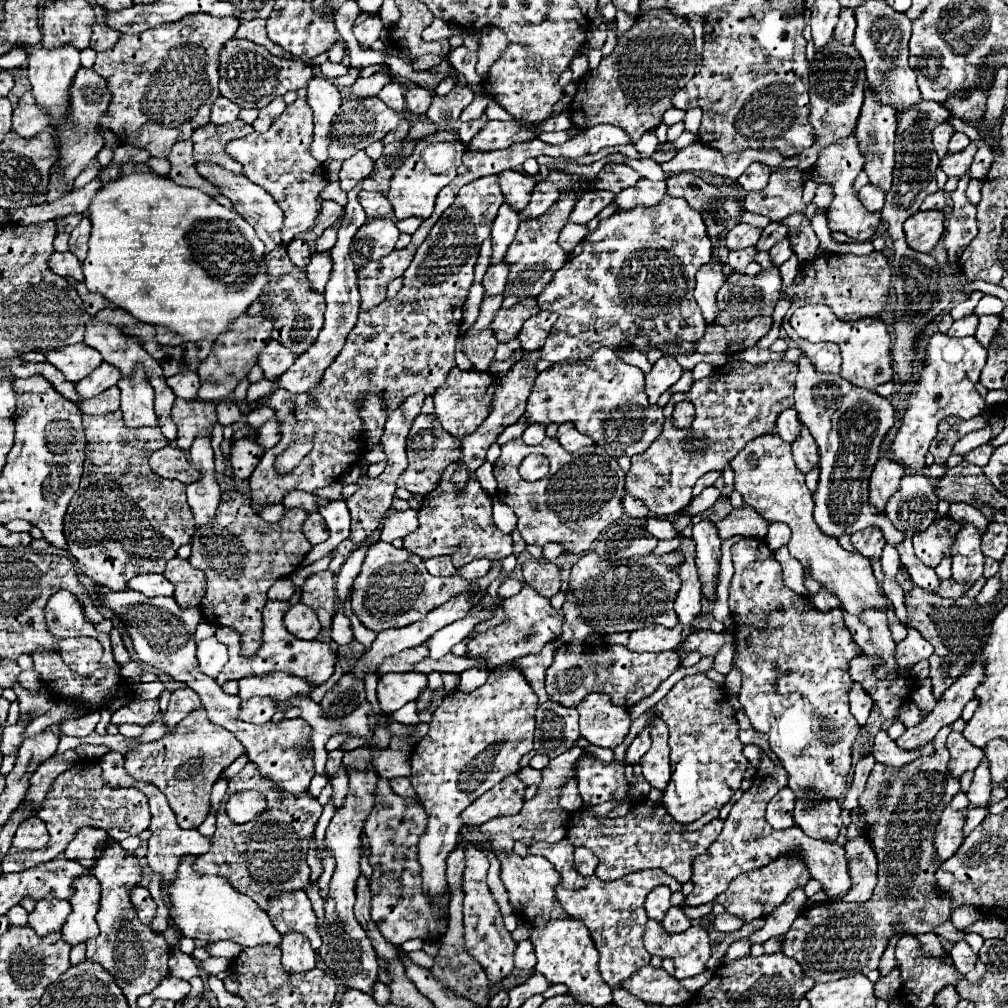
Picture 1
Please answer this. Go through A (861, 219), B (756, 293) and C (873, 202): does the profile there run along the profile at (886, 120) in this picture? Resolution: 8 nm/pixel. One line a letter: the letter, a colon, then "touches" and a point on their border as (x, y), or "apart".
A: touches (860, 149)
B: apart
C: touches (877, 187)

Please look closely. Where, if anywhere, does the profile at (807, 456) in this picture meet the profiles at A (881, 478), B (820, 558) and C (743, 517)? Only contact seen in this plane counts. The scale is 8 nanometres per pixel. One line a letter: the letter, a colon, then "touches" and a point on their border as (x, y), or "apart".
A: apart
B: touches (794, 461)
C: apart

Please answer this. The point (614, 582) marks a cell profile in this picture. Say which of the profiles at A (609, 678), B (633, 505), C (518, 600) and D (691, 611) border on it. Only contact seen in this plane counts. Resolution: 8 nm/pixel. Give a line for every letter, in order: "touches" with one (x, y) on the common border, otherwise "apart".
A: touches (573, 644)
B: apart
C: touches (563, 622)
D: touches (680, 584)

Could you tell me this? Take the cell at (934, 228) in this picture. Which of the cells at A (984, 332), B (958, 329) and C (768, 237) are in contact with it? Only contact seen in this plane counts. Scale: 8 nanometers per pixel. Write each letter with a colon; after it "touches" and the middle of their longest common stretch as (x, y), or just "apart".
A: apart
B: apart
C: apart

